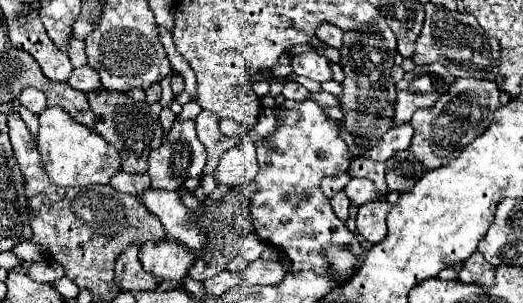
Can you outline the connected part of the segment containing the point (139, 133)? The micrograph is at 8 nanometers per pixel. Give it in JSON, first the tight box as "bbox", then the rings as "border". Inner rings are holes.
{"bbox":[87,89,163,175],"border":[[[103,89],[97,93],[87,93],[87,101],[91,103],[91,111],[95,113],[97,133],[117,147],[123,171],[131,175],[147,173],[147,157],[151,149],[161,145],[163,137],[163,127],[159,123],[159,111],[163,109],[163,105],[159,101],[153,105],[135,103],[131,97],[125,97],[123,93],[111,93]]]}

